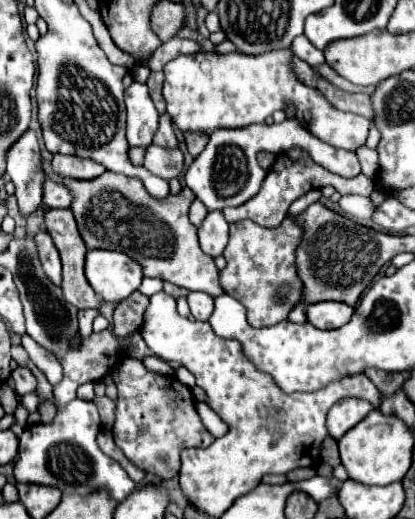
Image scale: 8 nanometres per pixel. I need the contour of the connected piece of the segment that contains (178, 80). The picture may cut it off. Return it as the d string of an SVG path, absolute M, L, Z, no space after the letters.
M278 49L278 51L268 51L262 55L242 55L242 53L194 53L194 55L178 55L164 67L164 99L166 99L166 111L172 117L174 125L182 133L214 133L216 129L242 129L248 125L264 123L274 111L286 111L288 103L294 105L296 111L296 121L308 129L312 135L322 139L328 145L342 147L348 151L354 151L356 147L366 143L368 129L370 129L370 119L348 113L348 111L338 111L334 105L328 103L328 99L316 89L308 87L298 79L292 67L294 51L292 49Z

